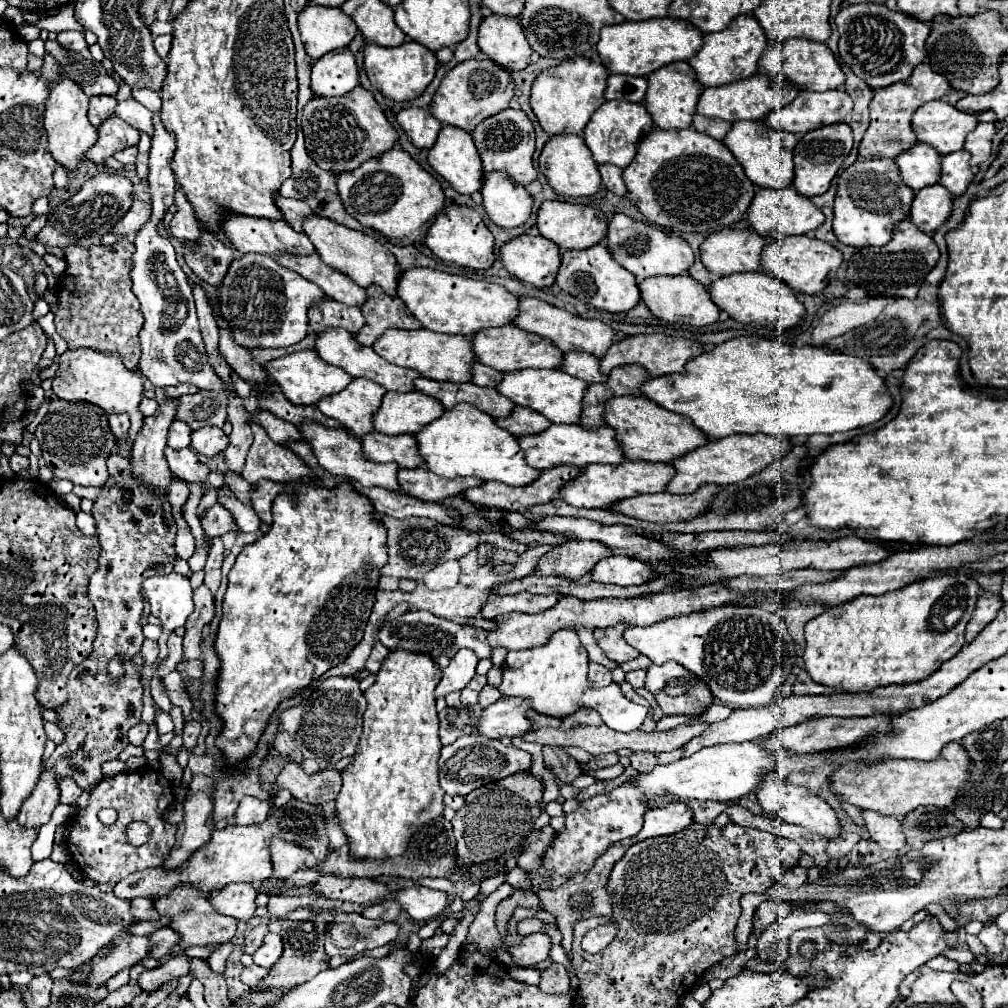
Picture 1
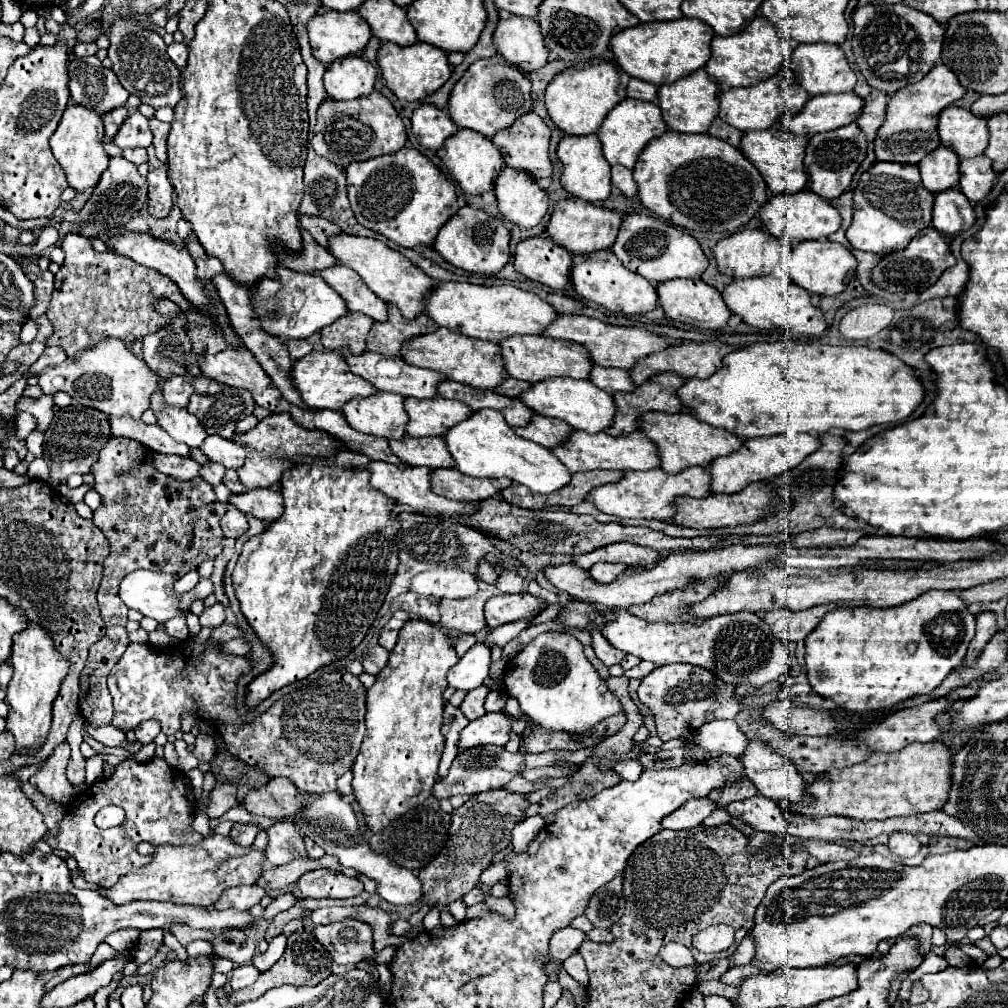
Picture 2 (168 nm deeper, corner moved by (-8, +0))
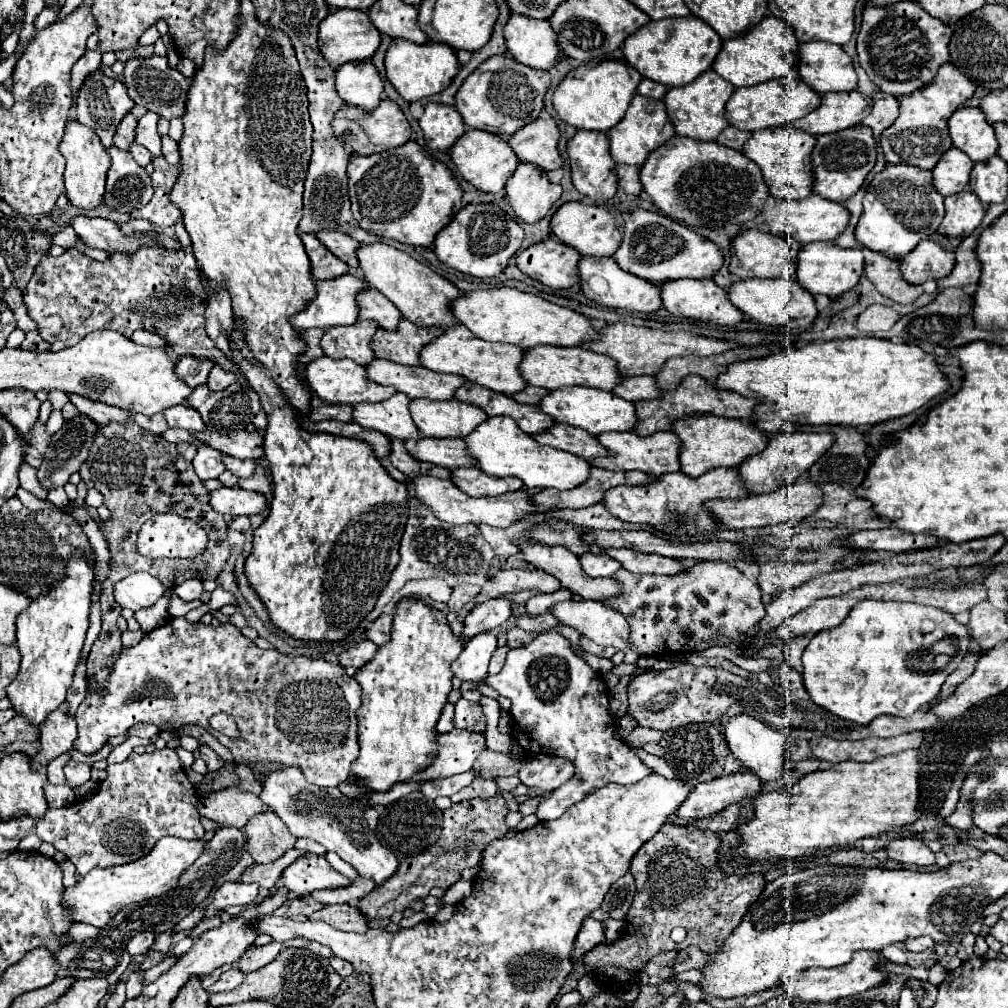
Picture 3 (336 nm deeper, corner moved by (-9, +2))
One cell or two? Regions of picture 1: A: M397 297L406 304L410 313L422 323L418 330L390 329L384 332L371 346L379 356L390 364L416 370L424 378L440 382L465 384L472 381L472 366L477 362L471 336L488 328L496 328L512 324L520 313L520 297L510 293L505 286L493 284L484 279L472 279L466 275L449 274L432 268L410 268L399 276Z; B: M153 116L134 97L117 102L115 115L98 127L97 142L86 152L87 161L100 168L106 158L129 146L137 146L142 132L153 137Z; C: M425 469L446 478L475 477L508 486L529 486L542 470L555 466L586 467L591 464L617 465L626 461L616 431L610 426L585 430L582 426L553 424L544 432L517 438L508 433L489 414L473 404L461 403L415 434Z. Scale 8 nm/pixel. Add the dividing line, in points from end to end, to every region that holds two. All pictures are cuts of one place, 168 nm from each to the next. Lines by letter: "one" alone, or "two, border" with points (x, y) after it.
A: two, border (422, 327), (443, 333), (460, 334), (470, 337)
B: two, border (115, 115), (117, 114), (141, 132)
C: two, border (517, 438), (517, 442), (524, 452), (525, 460), (530, 465), (541, 470)

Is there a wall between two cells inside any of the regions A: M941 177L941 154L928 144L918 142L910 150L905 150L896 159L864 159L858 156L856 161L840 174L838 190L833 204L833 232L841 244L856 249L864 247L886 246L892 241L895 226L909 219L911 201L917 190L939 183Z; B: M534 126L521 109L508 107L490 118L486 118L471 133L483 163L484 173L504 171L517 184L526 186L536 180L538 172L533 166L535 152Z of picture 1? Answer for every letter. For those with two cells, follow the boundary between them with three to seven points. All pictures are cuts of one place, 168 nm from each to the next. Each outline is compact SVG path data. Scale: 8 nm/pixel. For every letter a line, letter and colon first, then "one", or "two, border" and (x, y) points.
A: two, border (895, 159), (895, 164), (903, 181), (915, 191)
B: one

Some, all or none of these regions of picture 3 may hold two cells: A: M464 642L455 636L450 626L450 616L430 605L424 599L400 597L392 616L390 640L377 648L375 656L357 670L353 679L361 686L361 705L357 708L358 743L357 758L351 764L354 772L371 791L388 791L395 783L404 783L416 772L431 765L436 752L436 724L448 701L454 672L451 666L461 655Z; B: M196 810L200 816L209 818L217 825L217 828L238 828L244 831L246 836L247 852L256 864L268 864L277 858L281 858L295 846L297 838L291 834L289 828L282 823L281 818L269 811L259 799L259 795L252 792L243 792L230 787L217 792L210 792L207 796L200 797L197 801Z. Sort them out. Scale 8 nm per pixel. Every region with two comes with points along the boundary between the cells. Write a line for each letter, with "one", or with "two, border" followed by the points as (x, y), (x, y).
A: one
B: two, border (268, 811), (258, 812), (242, 828)

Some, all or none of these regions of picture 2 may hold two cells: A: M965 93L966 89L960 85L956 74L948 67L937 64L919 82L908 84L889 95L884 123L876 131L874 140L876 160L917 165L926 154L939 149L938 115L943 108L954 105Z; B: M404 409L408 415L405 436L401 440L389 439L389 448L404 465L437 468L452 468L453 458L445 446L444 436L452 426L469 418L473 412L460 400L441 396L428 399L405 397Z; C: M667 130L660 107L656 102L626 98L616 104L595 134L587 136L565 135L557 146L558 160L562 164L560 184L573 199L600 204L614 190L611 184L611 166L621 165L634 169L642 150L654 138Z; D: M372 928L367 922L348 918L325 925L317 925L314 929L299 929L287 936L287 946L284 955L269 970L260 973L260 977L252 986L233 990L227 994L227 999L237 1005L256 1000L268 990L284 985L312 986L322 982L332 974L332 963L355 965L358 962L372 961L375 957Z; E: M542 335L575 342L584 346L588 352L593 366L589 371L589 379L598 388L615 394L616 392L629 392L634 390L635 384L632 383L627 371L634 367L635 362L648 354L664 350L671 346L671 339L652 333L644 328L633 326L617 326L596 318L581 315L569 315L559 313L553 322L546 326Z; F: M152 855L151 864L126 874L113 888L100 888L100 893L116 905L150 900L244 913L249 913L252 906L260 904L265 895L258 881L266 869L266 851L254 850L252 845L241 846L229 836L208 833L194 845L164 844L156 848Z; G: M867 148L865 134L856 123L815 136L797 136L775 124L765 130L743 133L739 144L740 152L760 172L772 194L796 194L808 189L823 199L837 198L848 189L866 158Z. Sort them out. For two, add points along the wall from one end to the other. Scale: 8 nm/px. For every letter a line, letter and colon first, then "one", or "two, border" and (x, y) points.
A: one
B: two, border (405, 435), (424, 436), (443, 436)
C: two, border (597, 133), (596, 135), (601, 143), (602, 155), (611, 165)
D: two, border (311, 930), (311, 933), (327, 949), (333, 961)
E: two, border (593, 364), (619, 367), (626, 371)
F: two, border (257, 883), (235, 885), (226, 889), (212, 904), (213, 906)
G: two, border (809, 136), (802, 160), (807, 188)

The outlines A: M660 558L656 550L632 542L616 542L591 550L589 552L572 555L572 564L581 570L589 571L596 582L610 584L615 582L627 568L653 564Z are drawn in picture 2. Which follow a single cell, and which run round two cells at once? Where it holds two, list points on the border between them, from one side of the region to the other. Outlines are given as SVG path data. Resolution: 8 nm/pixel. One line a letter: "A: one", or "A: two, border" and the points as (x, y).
A: two, border (628, 567), (623, 562), (598, 562), (588, 570)

